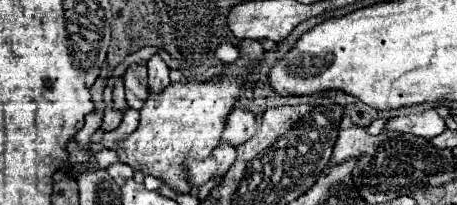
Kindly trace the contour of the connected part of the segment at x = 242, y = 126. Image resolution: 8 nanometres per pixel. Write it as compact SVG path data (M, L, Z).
M232 109L226 125L224 125L224 135L220 143L228 143L232 147L238 147L240 143L248 141L256 133L256 115L244 109Z

